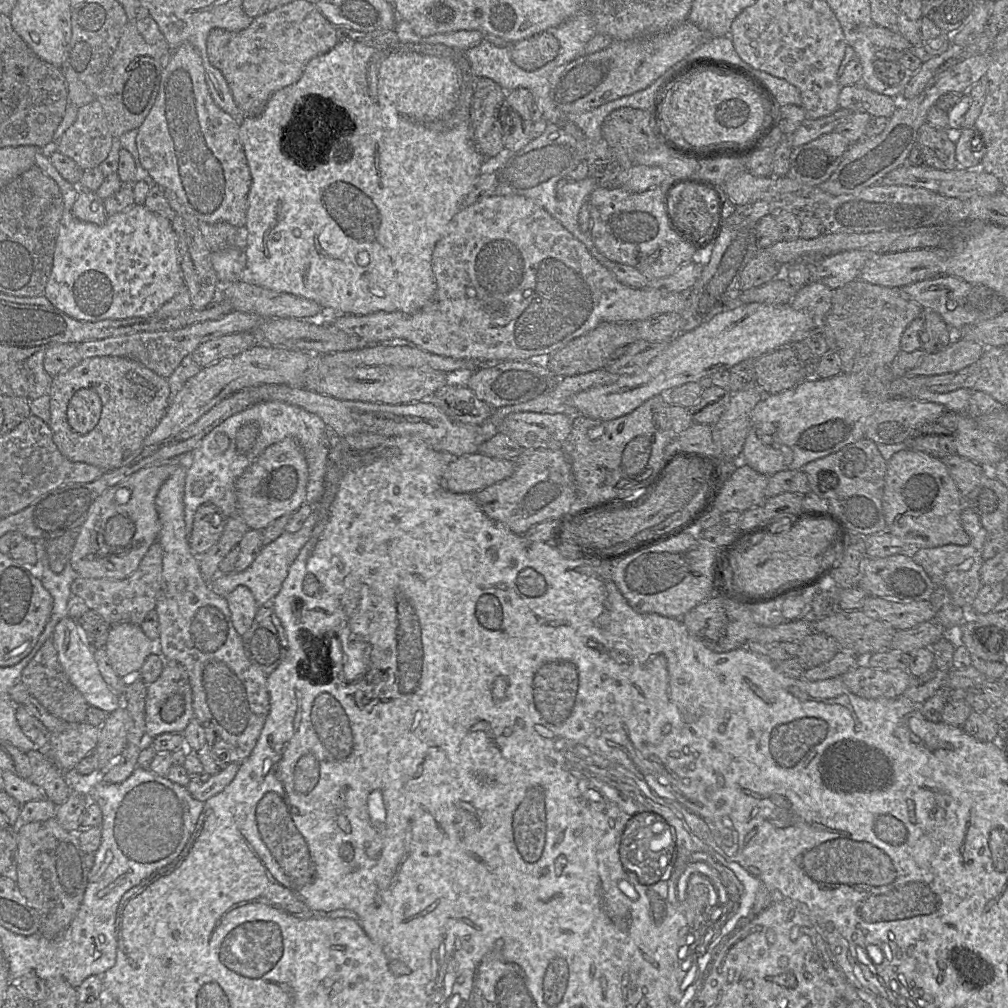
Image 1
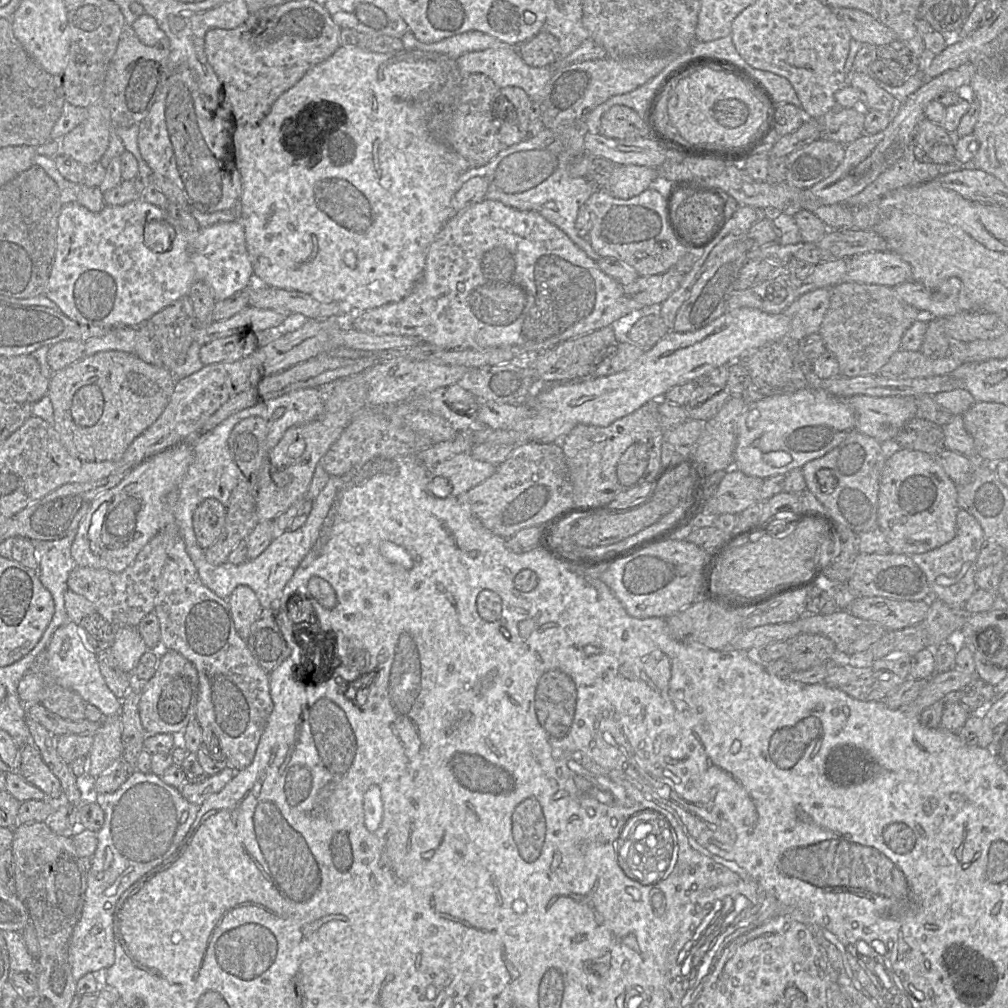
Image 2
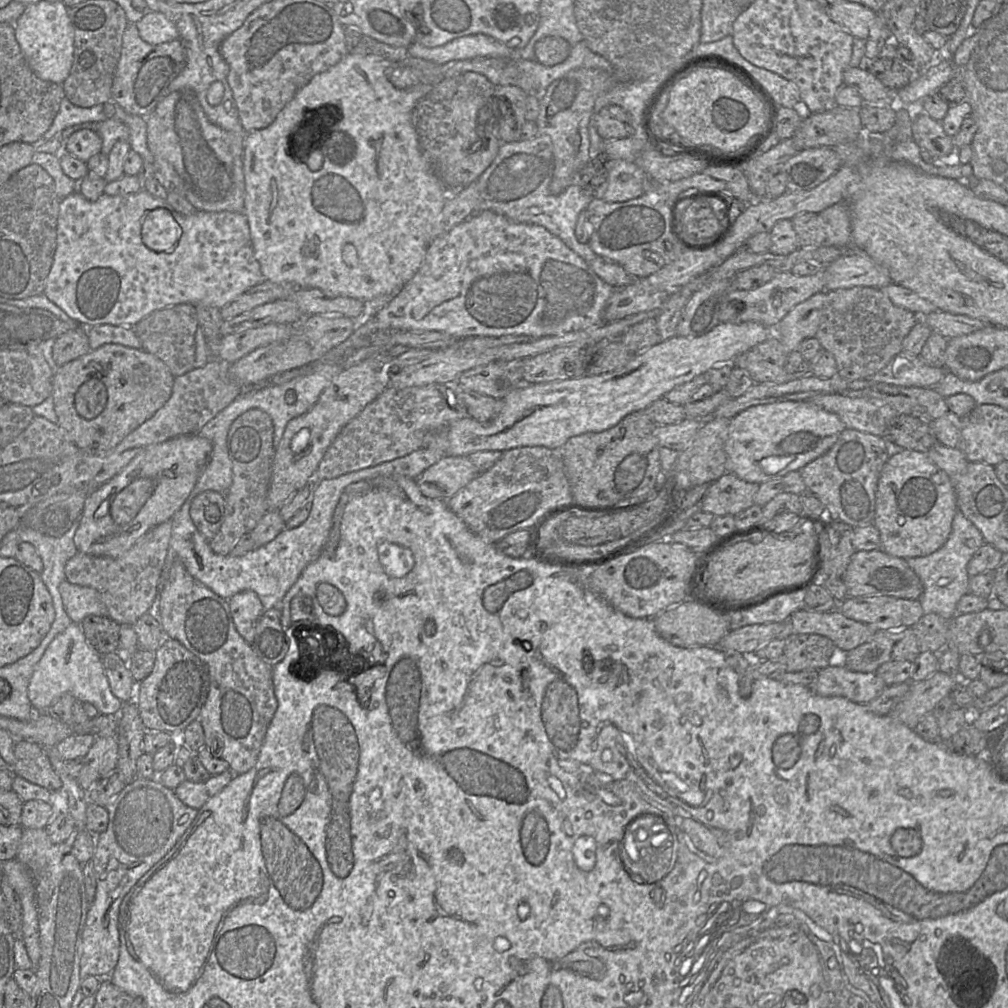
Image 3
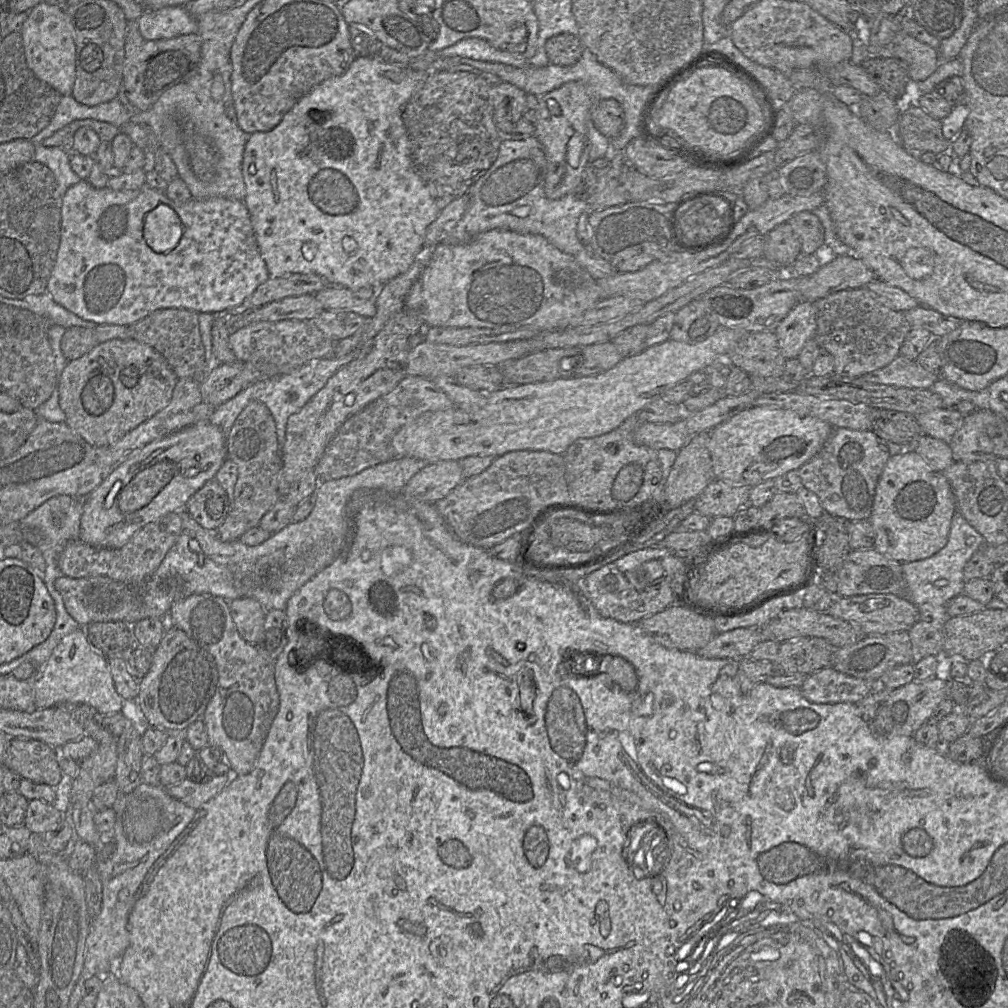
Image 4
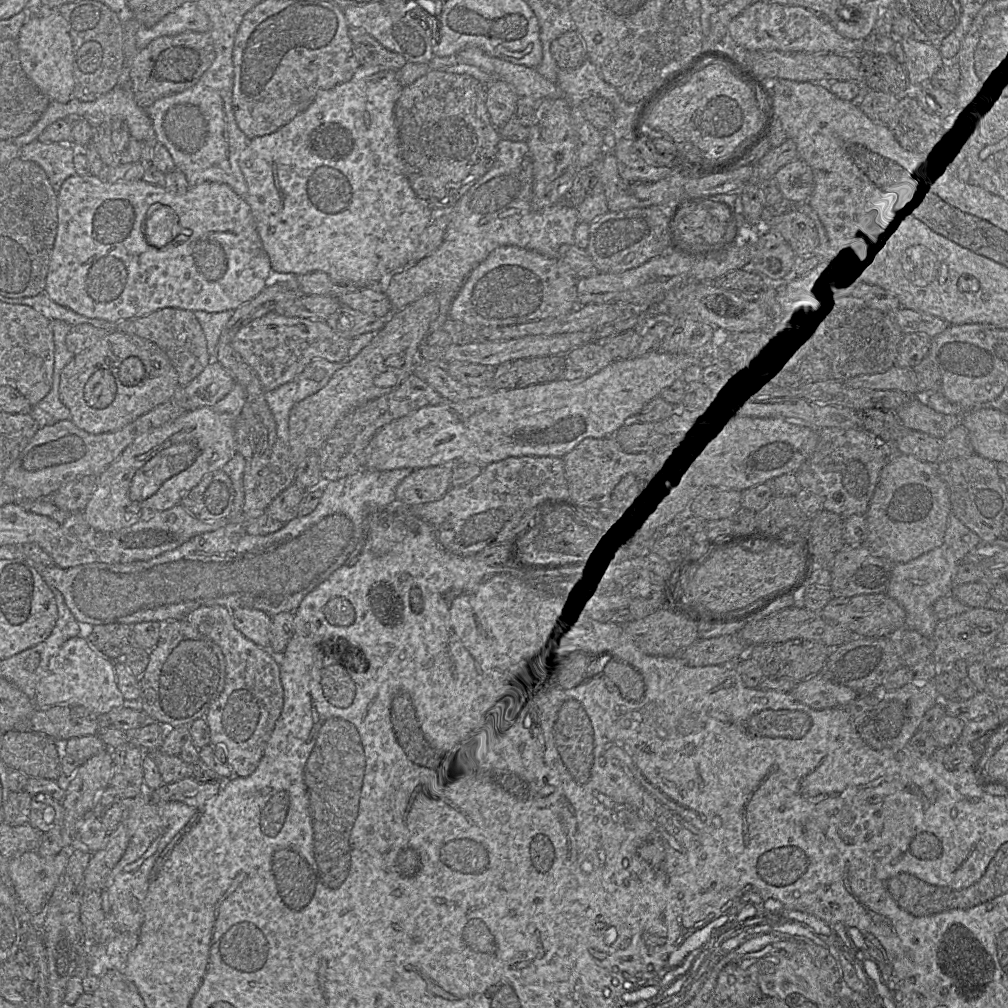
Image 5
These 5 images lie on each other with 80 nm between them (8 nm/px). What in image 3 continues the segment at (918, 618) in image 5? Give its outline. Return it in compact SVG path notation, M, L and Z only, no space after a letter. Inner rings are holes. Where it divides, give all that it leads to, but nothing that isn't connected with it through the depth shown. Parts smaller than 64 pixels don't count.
M957 510L952 520L951 533L946 542L933 553L926 556L907 558L909 567L920 578L923 592L918 598L923 613L936 613L946 620L956 615L959 599L968 592L970 576L967 564L973 554L985 543L979 529Z

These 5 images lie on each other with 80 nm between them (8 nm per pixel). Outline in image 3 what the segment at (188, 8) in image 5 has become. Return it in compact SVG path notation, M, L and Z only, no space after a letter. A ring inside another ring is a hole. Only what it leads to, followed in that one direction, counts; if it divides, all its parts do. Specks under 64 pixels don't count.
M148 11L135 23L140 37L149 44L158 45L179 38L175 24L160 12Z

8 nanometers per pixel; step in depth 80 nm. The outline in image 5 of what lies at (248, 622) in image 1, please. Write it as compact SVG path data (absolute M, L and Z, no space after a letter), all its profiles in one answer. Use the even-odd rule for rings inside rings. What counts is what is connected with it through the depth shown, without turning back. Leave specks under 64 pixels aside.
M237 608L231 612L236 629L261 648L269 650L271 617L261 610L250 608Z

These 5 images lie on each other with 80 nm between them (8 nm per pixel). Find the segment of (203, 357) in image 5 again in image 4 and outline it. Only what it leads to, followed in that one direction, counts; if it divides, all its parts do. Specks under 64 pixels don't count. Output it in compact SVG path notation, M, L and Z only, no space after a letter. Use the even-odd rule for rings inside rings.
M184 308L160 309L127 327L129 338L161 353L178 379L200 377L207 370L207 356L201 340L197 312Z

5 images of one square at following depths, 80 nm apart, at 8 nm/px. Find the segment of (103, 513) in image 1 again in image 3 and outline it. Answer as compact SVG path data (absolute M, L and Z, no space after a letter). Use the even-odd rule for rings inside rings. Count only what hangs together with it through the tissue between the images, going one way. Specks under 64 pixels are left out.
M199 433L177 436L143 449L118 474L87 496L74 536L77 552L120 557L150 529L171 520L189 497L211 453L211 441ZM103 502L108 502L108 512L96 518L95 512Z

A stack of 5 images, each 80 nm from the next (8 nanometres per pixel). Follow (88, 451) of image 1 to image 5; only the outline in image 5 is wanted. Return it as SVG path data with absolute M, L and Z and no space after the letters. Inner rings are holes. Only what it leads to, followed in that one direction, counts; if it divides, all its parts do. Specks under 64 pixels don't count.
M113 330L65 365L59 395L78 428L102 434L118 430L170 400L179 387L184 386L179 384L177 371L156 343Z

